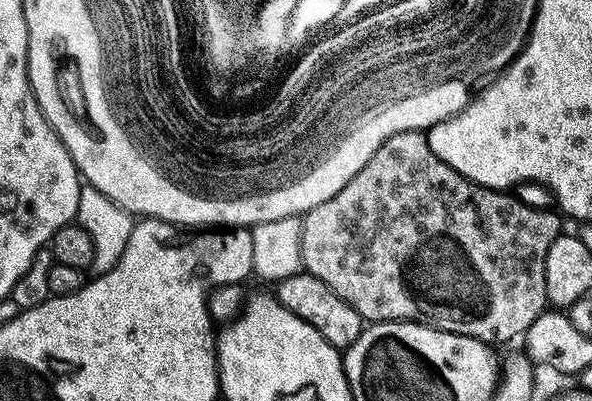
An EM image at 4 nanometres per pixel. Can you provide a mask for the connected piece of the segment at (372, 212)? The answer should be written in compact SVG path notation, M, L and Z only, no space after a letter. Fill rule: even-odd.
M404 130L388 138L374 152L371 160L367 160L367 164L363 164L363 168L359 168L359 172L355 172L355 176L351 176L351 180L347 180L347 184L343 184L343 188L339 188L335 196L331 196L331 200L311 208L303 215L301 218L301 265L304 273L323 280L323 284L327 284L327 288L331 288L335 296L347 300L347 304L351 304L351 308L355 308L355 312L359 312L359 316L366 323L420 322L423 326L433 326L443 332L462 334L490 344L509 342L517 337L520 339L549 306L547 272L545 271L547 248L551 248L551 244L555 244L557 237L563 233L563 226L561 226L563 218L560 213L552 209L551 211L540 210L537 206L528 206L527 203L520 202L513 194L516 193L492 190L479 185L478 182L472 182L470 178L455 172L455 168L439 160L435 152L431 152L429 139L422 131ZM457 249L465 253L474 276L481 282L461 282L461 254Z

